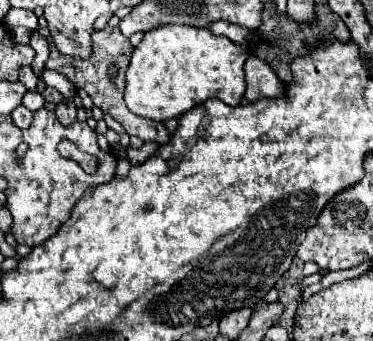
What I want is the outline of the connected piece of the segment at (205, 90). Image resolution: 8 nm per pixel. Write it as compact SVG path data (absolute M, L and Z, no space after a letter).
M162 25L152 29L132 53L126 71L126 105L132 113L152 121L168 121L212 97L236 107L242 103L246 91L244 61L248 55L246 47L212 35L208 29L190 25Z

